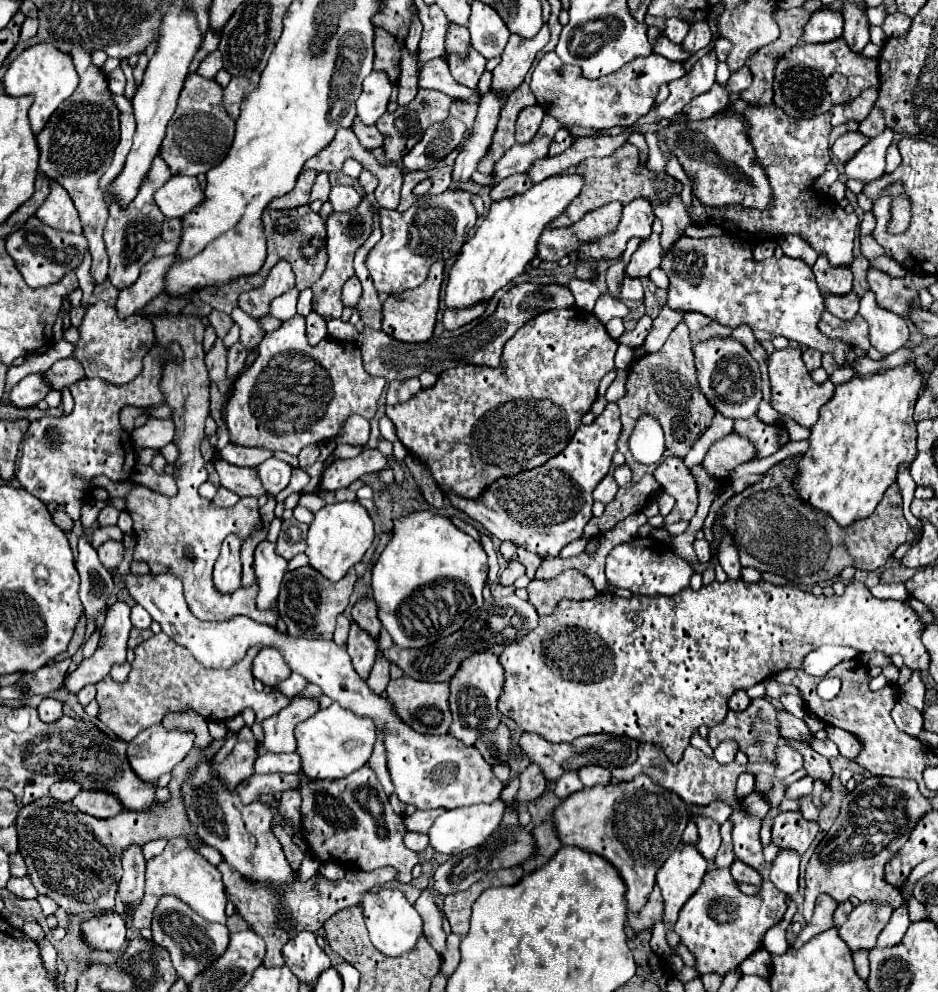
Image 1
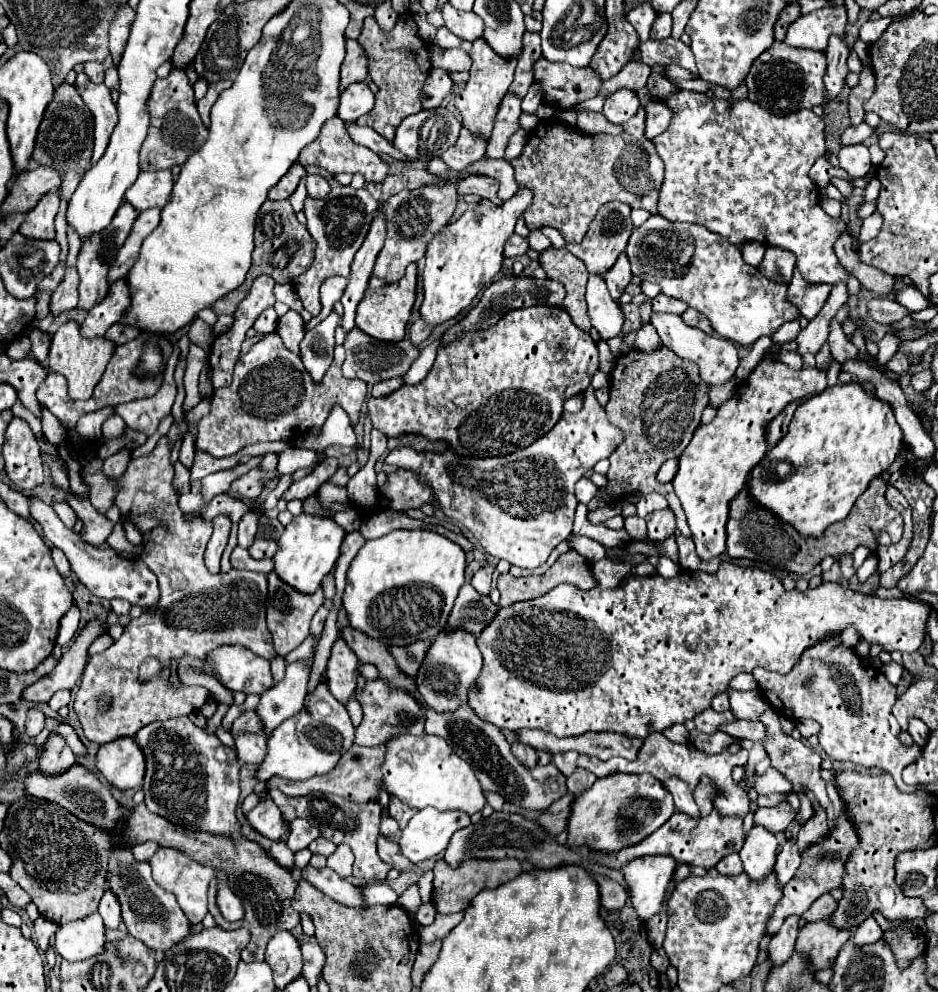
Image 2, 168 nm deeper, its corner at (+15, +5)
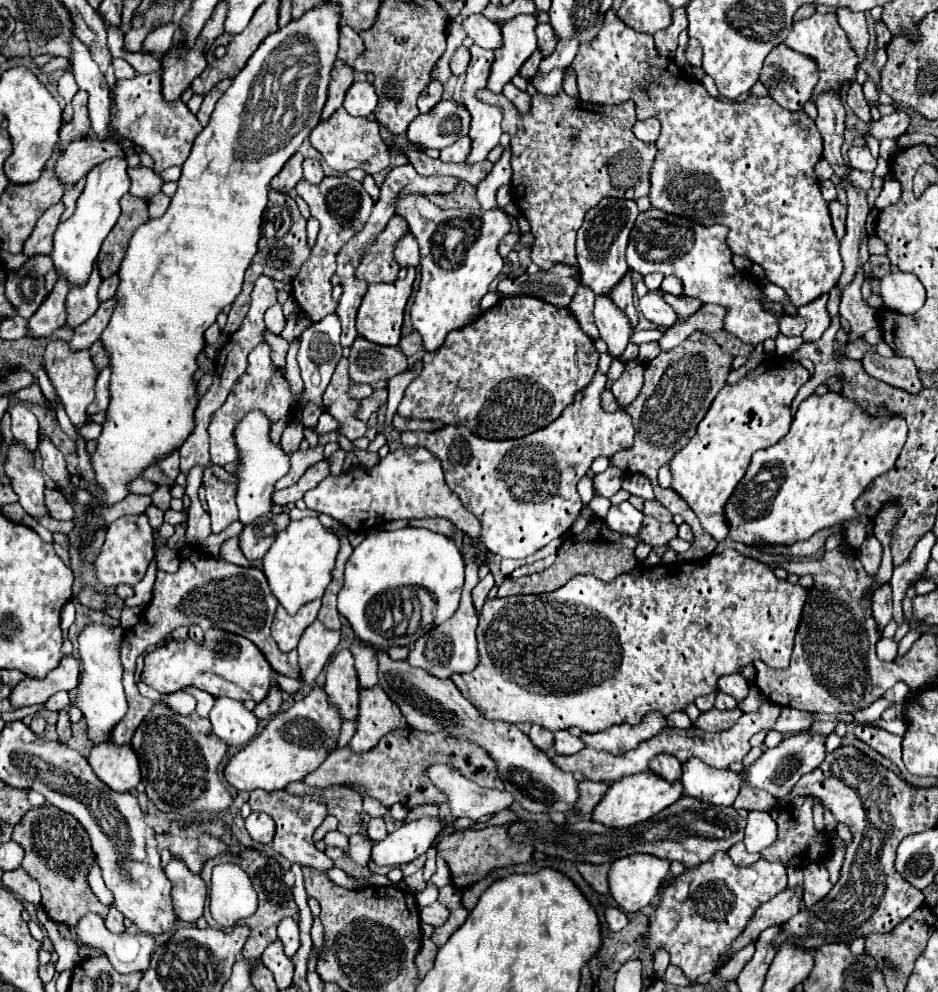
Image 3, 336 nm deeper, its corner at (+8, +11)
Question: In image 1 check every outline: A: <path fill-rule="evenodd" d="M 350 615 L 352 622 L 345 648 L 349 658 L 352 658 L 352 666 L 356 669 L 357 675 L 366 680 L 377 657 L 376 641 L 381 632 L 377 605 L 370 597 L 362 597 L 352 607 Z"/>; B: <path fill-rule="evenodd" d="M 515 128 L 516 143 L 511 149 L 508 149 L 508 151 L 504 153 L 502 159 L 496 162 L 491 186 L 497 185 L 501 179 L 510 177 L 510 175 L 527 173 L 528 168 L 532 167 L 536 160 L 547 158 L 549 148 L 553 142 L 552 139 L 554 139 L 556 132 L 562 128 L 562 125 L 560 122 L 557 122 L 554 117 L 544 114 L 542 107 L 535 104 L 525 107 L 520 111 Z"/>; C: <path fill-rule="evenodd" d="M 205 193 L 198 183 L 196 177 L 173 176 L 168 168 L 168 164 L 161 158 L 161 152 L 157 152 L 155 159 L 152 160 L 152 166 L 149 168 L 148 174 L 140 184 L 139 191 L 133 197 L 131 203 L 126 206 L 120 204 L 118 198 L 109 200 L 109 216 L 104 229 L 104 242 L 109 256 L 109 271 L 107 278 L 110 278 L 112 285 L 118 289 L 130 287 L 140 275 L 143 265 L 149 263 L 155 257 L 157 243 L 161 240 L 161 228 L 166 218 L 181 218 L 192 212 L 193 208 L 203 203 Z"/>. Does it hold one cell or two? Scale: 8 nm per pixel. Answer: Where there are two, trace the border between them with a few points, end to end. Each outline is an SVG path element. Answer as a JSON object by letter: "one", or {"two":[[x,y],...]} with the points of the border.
{"A":{"two":[[352,621],[364,629],[376,640]]},"B":{"two":[[545,114],[539,127],[529,140],[516,142]]},"C":{"two":[[172,175],[153,195],[156,205],[167,217]]}}

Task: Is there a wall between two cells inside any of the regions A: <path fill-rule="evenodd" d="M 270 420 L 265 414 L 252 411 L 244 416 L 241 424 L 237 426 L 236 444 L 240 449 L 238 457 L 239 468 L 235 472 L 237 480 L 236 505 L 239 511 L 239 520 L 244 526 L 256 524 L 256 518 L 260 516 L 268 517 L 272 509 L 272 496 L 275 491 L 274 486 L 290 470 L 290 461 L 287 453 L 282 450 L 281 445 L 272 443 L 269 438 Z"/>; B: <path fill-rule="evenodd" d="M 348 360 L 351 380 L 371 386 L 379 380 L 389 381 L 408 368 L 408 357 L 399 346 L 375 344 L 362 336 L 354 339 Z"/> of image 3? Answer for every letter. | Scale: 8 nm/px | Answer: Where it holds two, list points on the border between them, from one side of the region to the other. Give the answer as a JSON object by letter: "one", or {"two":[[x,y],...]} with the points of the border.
{"A":"one","B":"one"}

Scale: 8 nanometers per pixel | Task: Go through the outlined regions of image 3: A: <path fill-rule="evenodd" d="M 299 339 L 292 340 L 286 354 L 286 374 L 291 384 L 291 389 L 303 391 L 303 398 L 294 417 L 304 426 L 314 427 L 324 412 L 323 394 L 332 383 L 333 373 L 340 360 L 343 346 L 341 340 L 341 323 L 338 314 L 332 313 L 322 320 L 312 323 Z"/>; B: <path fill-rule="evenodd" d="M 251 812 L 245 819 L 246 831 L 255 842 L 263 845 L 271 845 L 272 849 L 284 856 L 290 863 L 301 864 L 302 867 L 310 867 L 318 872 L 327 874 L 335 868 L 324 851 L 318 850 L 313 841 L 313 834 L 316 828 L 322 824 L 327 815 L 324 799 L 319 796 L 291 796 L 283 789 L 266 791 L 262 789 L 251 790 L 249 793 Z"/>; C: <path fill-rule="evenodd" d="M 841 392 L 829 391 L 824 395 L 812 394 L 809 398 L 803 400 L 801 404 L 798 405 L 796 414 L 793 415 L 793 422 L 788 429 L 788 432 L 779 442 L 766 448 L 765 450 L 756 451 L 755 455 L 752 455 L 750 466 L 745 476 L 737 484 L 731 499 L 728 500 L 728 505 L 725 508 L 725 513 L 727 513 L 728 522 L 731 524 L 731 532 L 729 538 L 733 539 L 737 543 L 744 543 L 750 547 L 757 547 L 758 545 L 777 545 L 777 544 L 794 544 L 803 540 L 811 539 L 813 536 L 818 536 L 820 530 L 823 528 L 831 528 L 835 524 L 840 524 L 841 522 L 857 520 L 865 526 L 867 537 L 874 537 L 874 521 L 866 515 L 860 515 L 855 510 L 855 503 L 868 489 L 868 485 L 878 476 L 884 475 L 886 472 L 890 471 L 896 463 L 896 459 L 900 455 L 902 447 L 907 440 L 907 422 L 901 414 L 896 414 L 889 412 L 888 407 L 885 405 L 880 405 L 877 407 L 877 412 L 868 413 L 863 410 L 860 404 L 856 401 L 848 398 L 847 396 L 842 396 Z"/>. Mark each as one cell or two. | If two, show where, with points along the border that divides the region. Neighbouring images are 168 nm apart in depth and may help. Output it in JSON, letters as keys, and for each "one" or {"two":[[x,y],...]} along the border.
{"A":{"two":[[299,339],[296,358],[302,389]]},"B":{"two":[[253,811],[263,811],[273,819],[275,833],[271,839],[271,844]]},"C":"one"}

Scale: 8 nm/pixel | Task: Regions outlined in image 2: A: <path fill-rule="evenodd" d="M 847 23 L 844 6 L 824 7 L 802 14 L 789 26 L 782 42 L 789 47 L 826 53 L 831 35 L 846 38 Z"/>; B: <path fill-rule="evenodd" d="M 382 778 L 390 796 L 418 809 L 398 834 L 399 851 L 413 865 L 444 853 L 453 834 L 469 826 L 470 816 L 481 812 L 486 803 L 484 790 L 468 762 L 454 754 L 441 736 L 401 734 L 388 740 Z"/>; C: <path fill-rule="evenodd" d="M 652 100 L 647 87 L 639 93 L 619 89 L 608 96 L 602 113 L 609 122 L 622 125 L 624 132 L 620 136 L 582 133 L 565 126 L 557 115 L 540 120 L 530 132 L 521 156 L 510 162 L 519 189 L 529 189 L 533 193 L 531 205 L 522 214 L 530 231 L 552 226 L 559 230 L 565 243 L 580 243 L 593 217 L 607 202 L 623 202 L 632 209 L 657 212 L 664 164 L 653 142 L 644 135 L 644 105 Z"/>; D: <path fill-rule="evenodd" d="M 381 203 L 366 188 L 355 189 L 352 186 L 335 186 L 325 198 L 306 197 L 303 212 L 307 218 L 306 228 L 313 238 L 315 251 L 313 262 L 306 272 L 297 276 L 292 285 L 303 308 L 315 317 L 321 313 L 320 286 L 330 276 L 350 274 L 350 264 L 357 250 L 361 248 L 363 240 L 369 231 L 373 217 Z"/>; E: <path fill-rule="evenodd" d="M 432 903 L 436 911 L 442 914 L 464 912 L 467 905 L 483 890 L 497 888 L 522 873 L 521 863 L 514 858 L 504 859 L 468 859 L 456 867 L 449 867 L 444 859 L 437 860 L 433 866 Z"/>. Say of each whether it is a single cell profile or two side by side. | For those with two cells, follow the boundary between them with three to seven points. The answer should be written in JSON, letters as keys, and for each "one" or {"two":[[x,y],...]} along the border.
{"A":"one","B":{"two":[[418,810],[431,806],[441,811],[459,810],[469,817]]},"C":{"two":[[639,93],[639,107],[629,119],[621,124]]},"D":"one","E":"one"}

